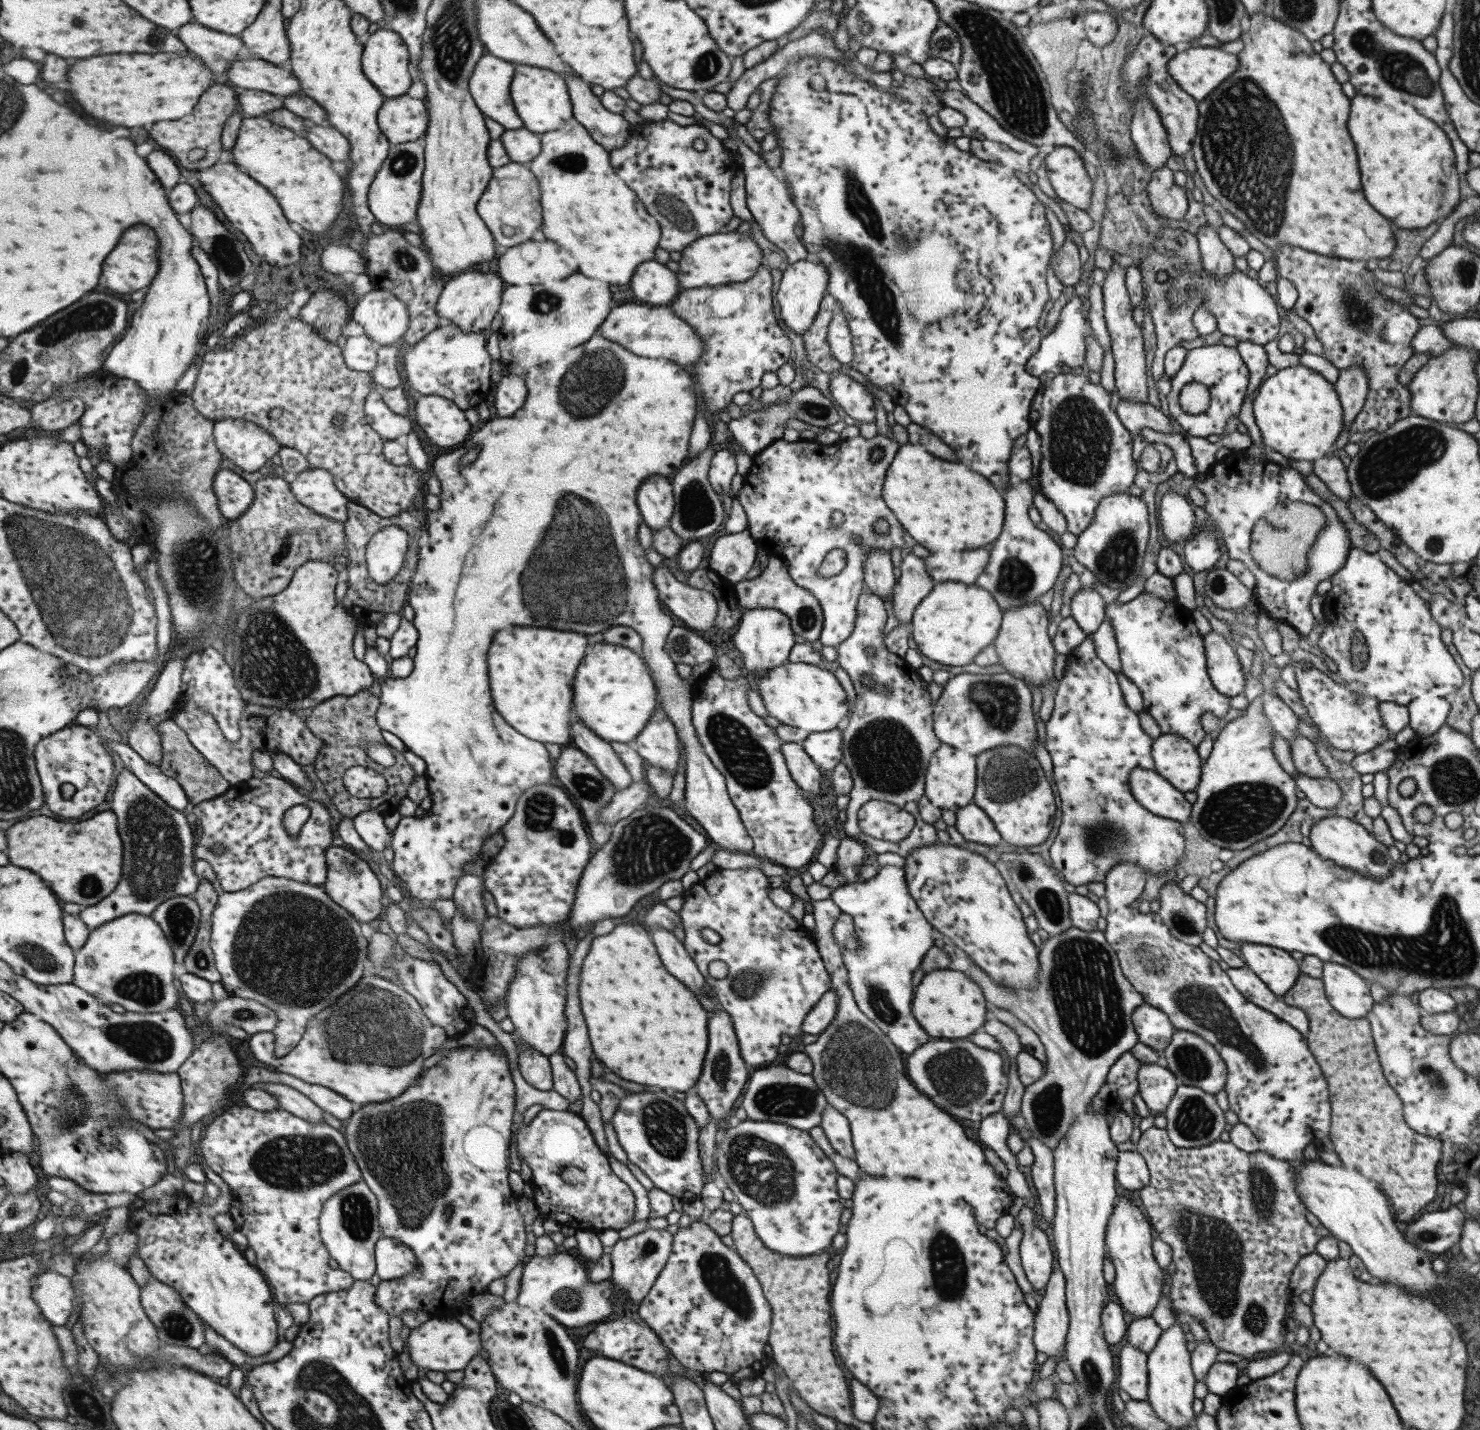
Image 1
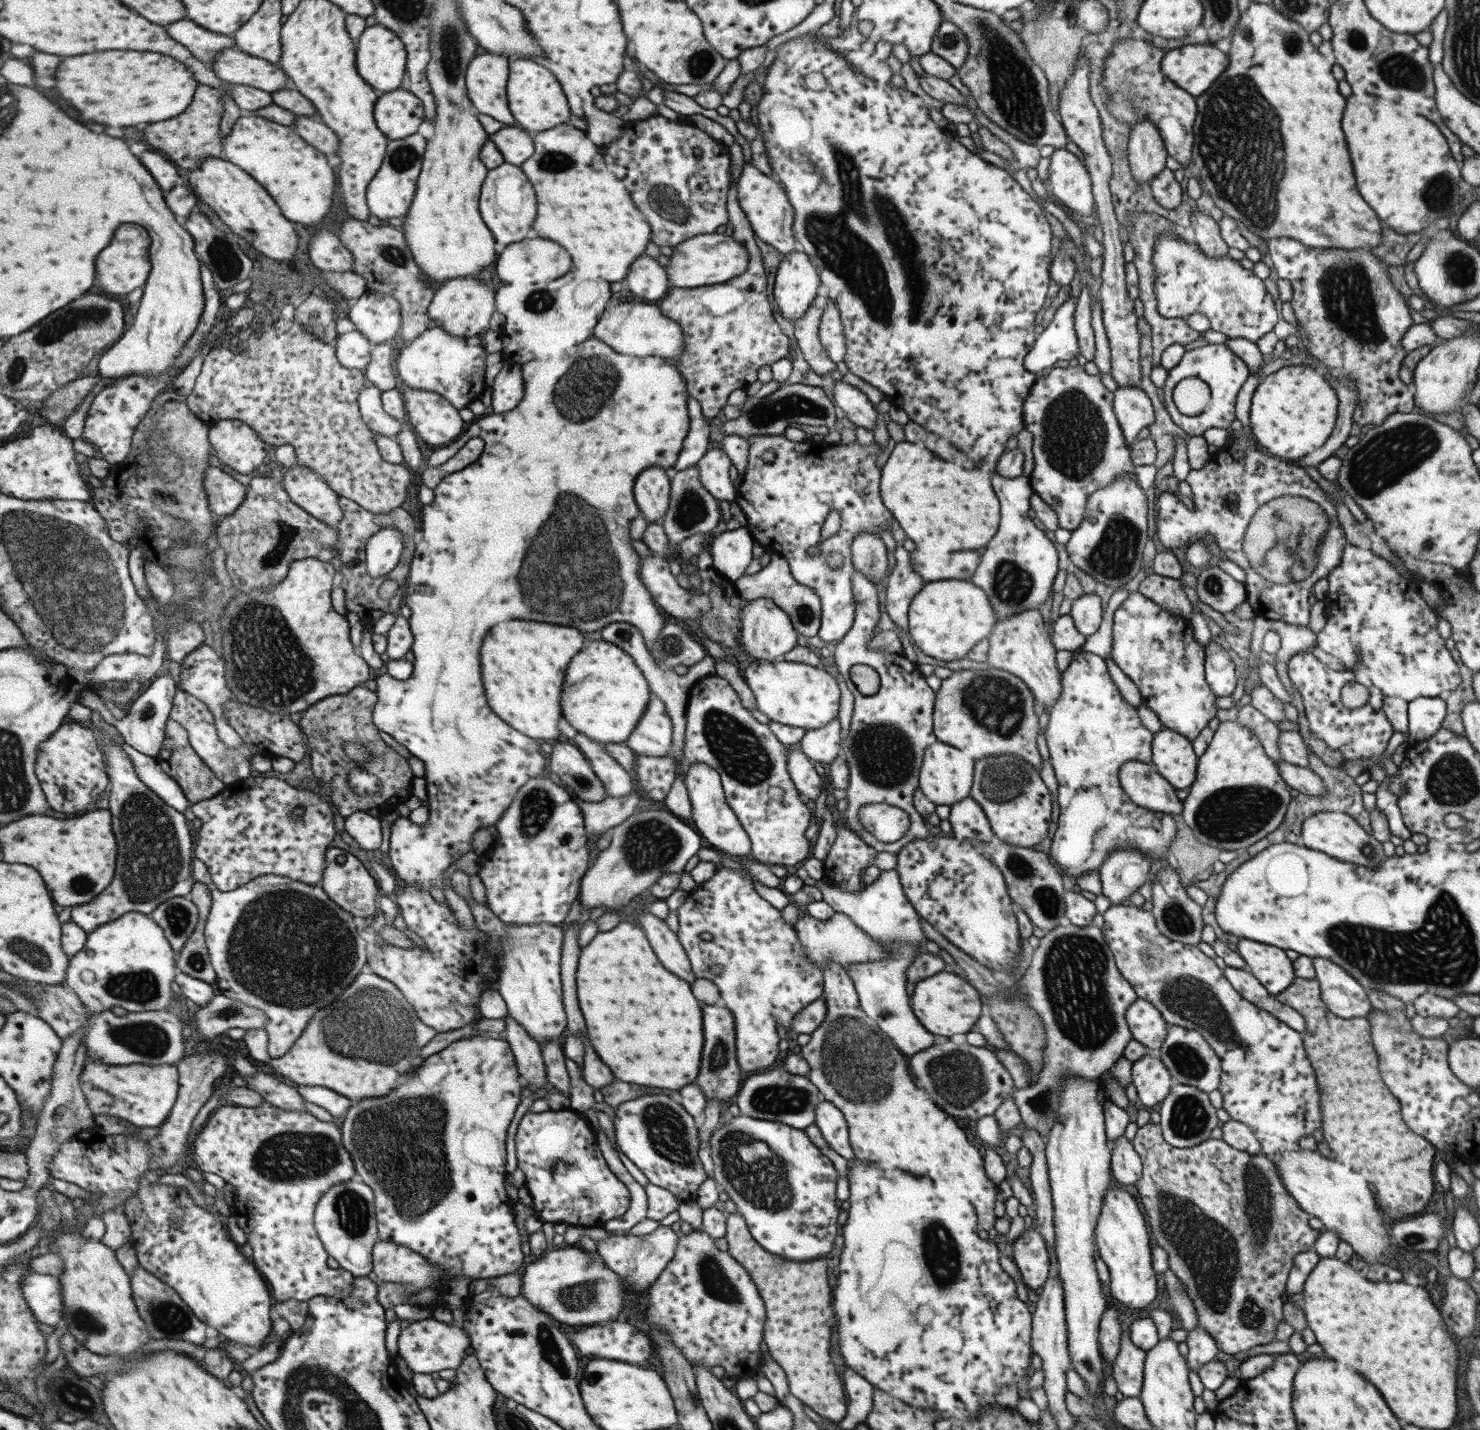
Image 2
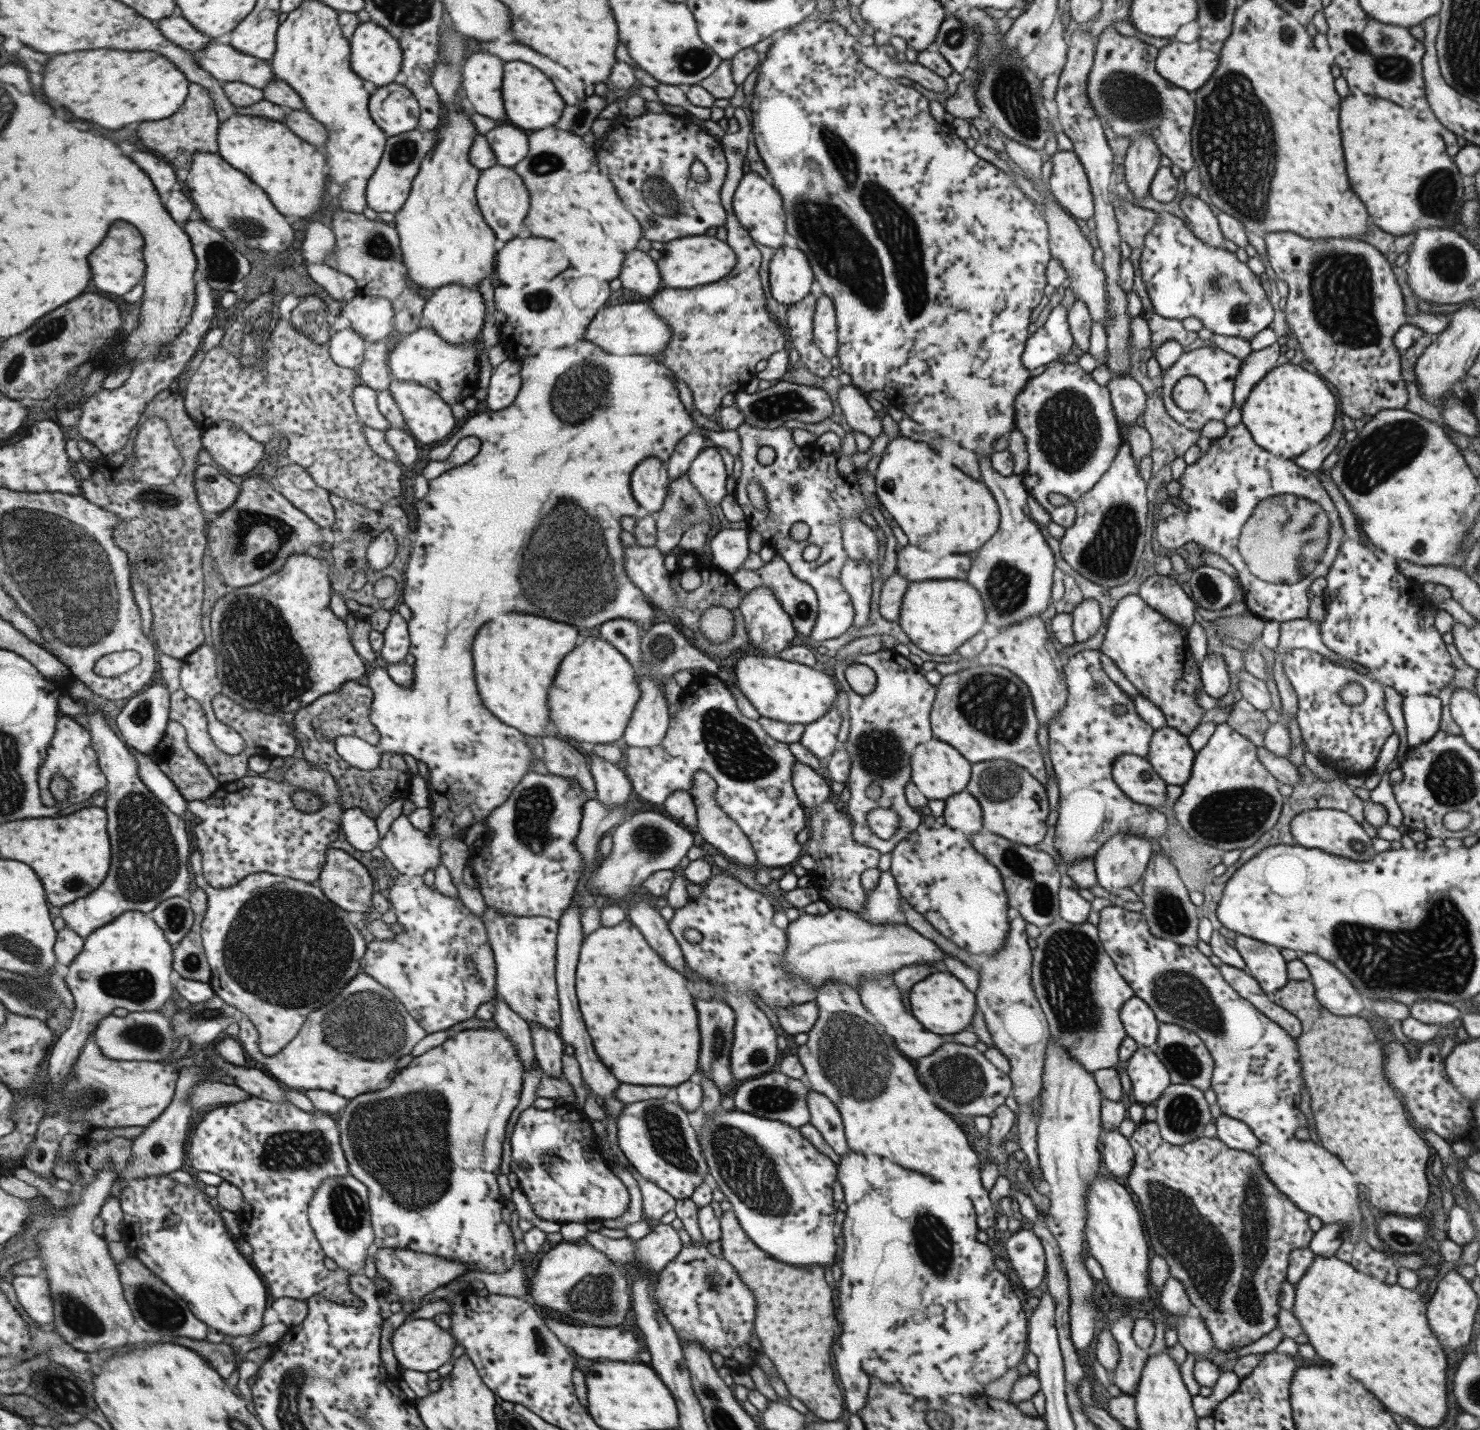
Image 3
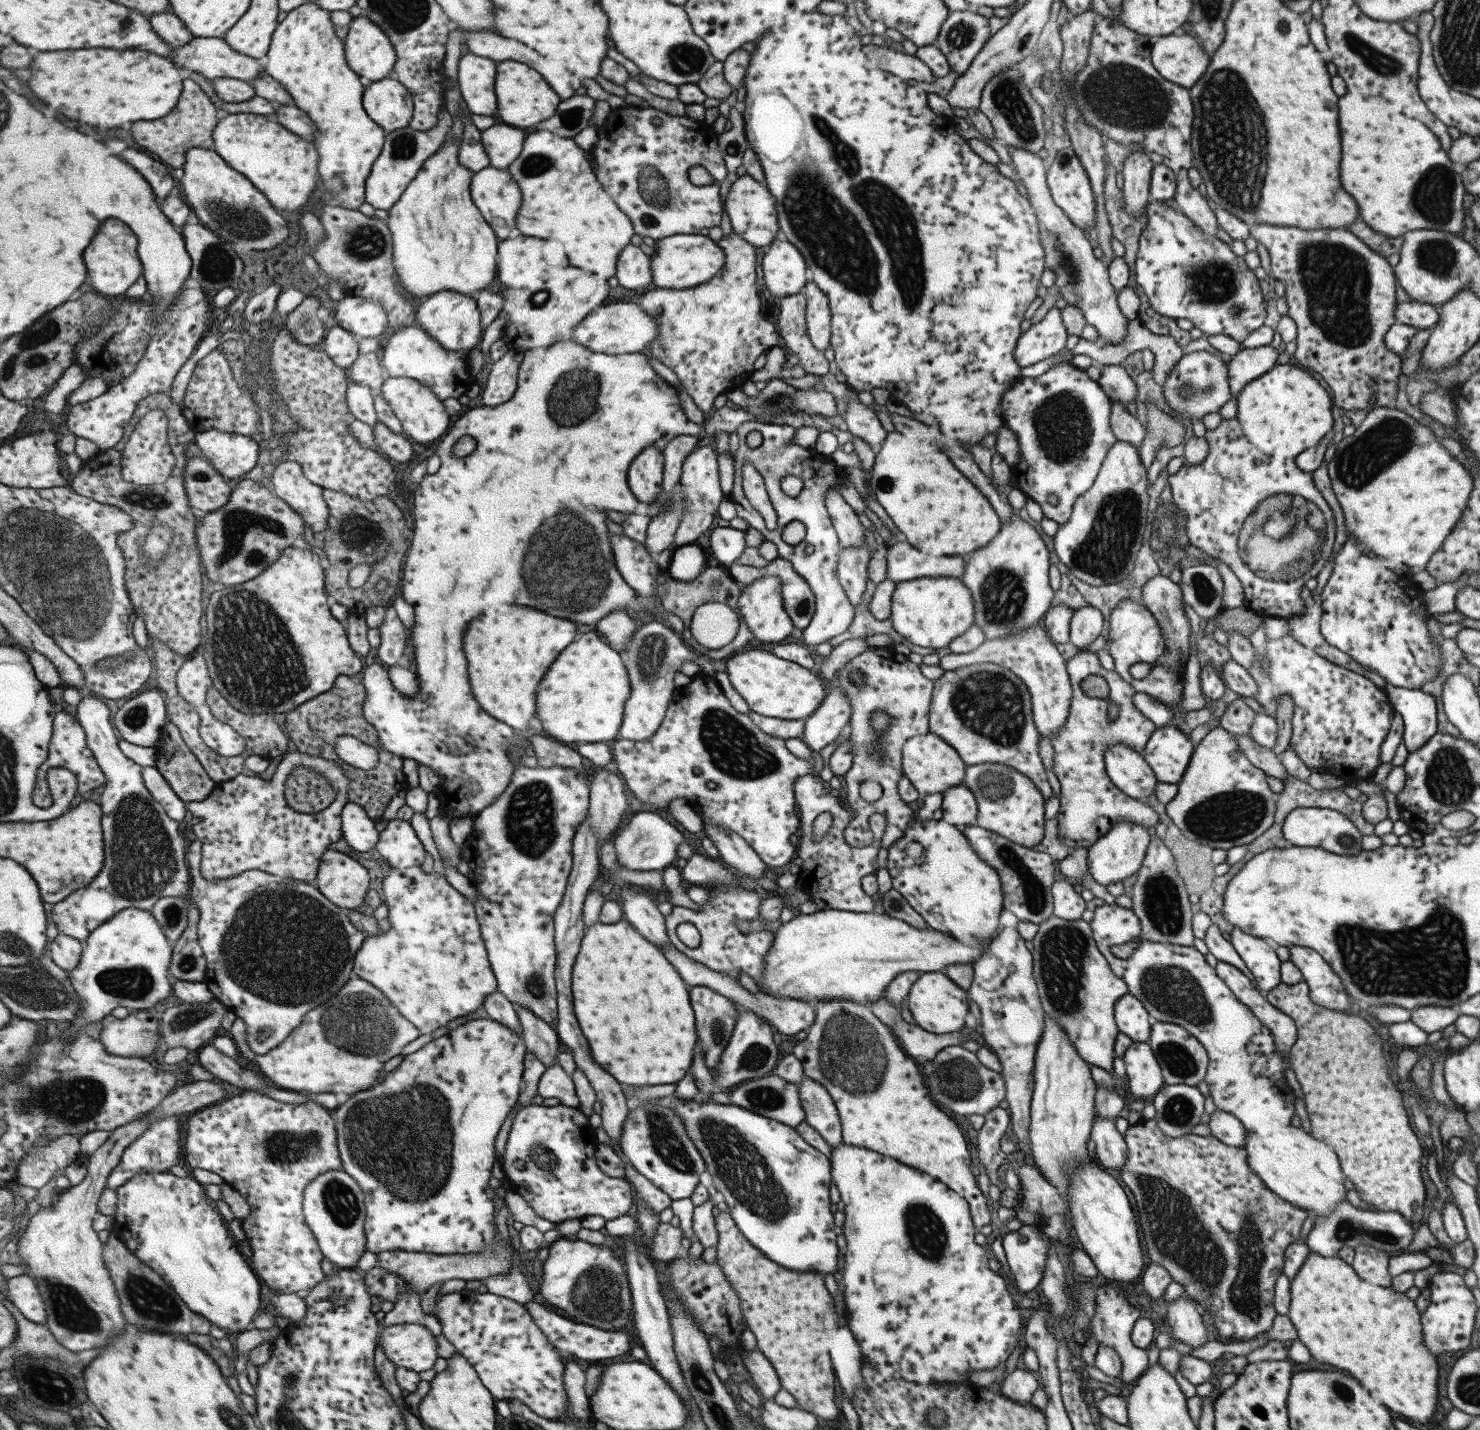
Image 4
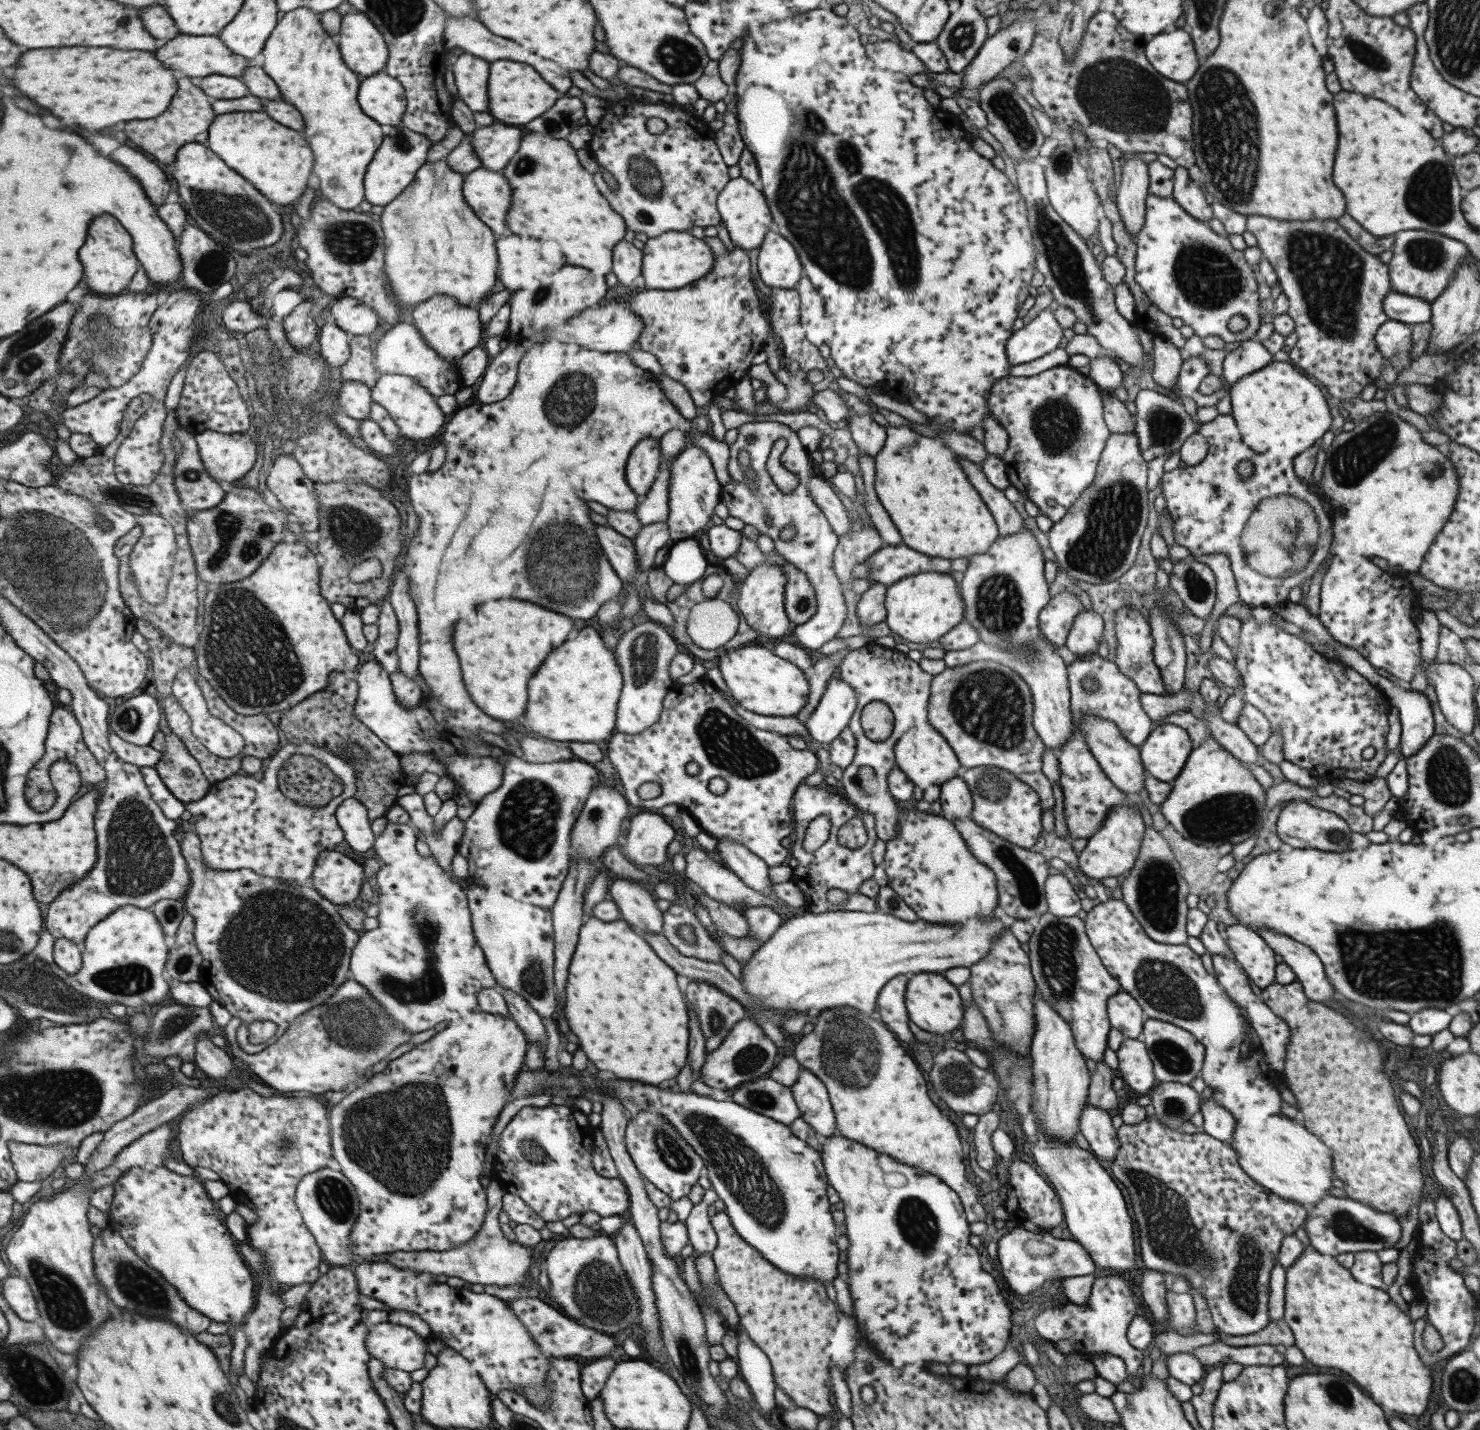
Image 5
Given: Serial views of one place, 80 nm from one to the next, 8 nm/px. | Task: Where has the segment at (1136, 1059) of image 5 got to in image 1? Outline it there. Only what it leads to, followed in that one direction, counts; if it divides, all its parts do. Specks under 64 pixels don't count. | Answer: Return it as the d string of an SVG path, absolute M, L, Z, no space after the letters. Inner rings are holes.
M1141 1063L1136 1075L1141 1100L1151 1112L1163 1115L1176 1089L1173 1075L1162 1063Z

